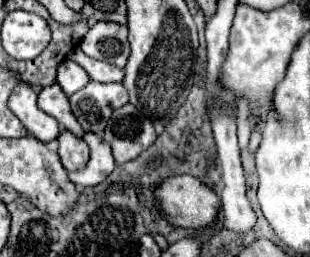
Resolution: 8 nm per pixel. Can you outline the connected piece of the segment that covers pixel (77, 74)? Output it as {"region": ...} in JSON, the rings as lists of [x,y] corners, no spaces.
{"region":[[[72,61],[60,63],[60,67],[58,67],[58,85],[62,87],[62,91],[68,97],[74,95],[76,91],[80,91],[82,87],[86,87],[88,81],[90,81],[90,77],[80,65],[76,65]]]}

